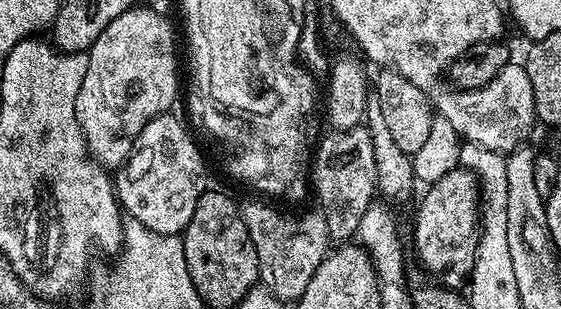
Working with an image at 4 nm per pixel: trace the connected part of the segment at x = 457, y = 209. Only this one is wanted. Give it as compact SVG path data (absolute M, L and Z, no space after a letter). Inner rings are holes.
M457 166L450 170L450 174L446 174L446 178L431 185L425 192L428 193L421 198L420 210L416 214L416 252L420 255L425 270L440 276L439 283L445 289L463 289L474 270L476 247L479 244L478 205L481 203L481 183L473 171Z

